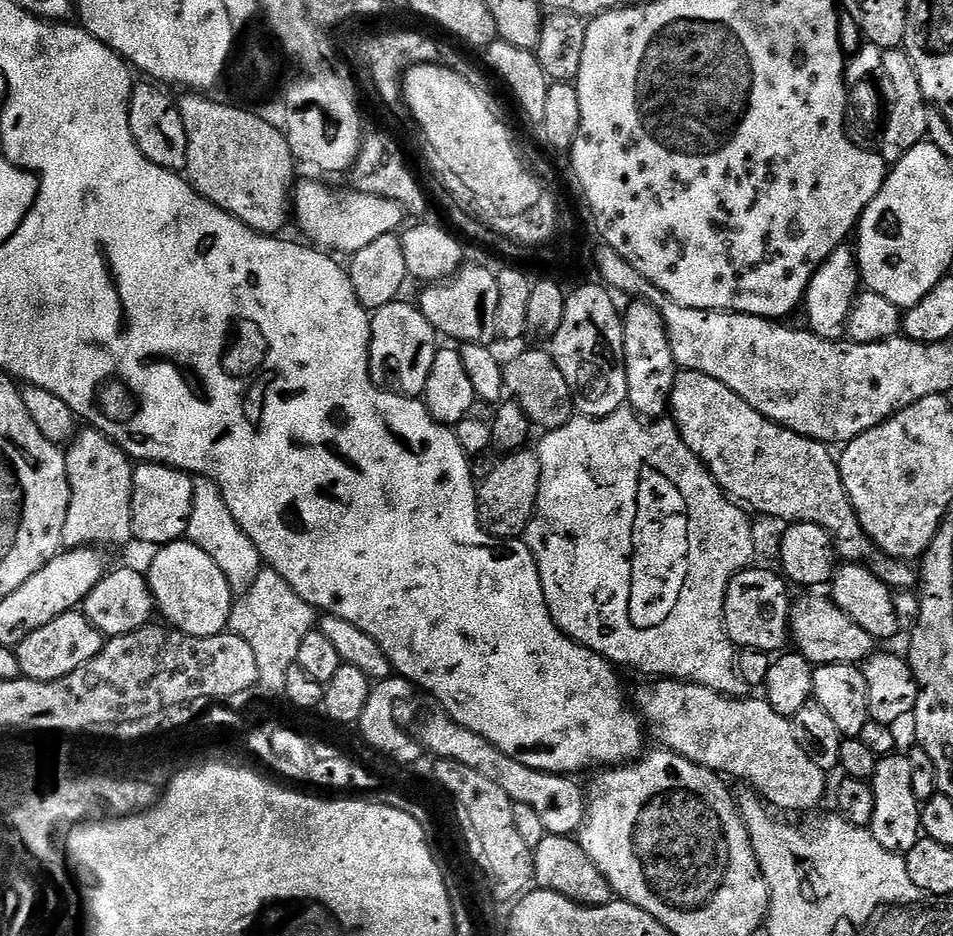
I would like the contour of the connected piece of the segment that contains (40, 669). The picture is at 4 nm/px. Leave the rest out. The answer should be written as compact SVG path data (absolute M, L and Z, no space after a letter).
M73 610L54 618L54 622L46 622L42 630L34 630L14 651L23 679L50 682L66 678L66 674L93 660L105 643L105 636L85 618L83 611Z

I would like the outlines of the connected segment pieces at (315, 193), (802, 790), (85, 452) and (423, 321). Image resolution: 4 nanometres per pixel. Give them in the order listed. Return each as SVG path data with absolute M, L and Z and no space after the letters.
M303 180L294 188L294 224L304 231L303 239L317 249L329 254L351 254L370 246L377 238L399 233L405 227L406 213L396 200L355 190L339 192L316 180Z
M660 678L648 683L652 684L636 692L637 698L640 699L638 711L651 739L653 736L660 743L657 745L663 746L667 751L677 752L679 756L685 756L687 760L693 760L712 772L723 774L725 777L733 776L736 780L745 780L746 783L753 784L761 792L757 793L773 809L808 812L823 802L824 791L828 788L828 780L824 777L827 776L825 769L810 762L806 750L802 750L802 746L798 746L798 738L794 738L791 719L778 714L778 710L774 710L774 706L770 706L767 699L723 696L722 693L701 684L690 684L671 678Z
M84 426L77 431L67 445L64 461L70 482L70 506L66 510L66 526L62 530L62 545L65 549L105 546L104 544L133 543L130 502L132 501L133 461L109 436L96 428Z
M397 298L371 313L372 341L368 365L372 368L372 379L377 385L384 386L387 380L393 380L403 395L420 398L426 390L426 378L430 378L430 366L434 366L438 333L415 303L403 304L402 301Z

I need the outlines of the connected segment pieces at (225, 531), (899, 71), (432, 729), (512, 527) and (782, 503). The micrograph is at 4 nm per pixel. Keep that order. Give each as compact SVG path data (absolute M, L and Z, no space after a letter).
M197 476L193 479L192 485L194 510L190 510L190 526L186 538L194 546L206 550L210 558L214 558L218 570L226 574L226 582L230 582L230 590L236 596L246 594L246 590L254 586L254 578L258 578L262 567L258 546L254 546L254 542L250 542L242 526L234 522L234 514L230 514L230 506L226 506L226 498L213 480L208 480L205 476Z
M903 47L889 48L881 55L880 72L888 79L892 101L889 104L887 101L886 104L888 121L884 124L884 133L880 136L878 151L884 163L891 166L898 163L906 154L910 154L914 146L925 143L928 136L928 103L924 100L918 74L914 70L914 62L910 62L908 53Z
M442 710L430 712L422 722L422 732L418 734L423 747L434 753L439 759L454 760L462 762L472 770L476 770L478 774L485 775L490 782L497 783L502 790L506 791L507 796L513 800L513 803L531 806L534 809L537 821L540 820L545 833L553 836L572 836L583 827L587 817L587 799L584 790L572 780L571 777L561 773L552 773L534 770L518 762L514 756L503 754L493 743L486 741L481 735L474 734L472 731L466 730L460 724L452 721L451 717Z
M535 451L507 453L504 461L489 474L478 488L480 522L492 536L502 540L520 538L528 531L528 523L536 515L538 490L542 482L542 466Z
M677 371L672 391L670 419L682 434L686 446L694 450L696 457L708 467L712 477L716 479L716 484L728 497L747 506L753 513L761 512L762 515L773 516L776 520L798 524L820 524L832 535L832 543L845 561L866 562L867 567L872 569L874 575L887 588L912 590L917 587L918 572L913 565L911 568L906 561L899 560L888 552L876 552L877 541L866 534L846 494L837 457L829 445L823 444L821 440L811 440L802 434L791 432L789 428L766 419L761 412L754 410L754 406L750 406L750 402L734 394L730 386L718 382L718 378L710 378L710 374L701 372Z

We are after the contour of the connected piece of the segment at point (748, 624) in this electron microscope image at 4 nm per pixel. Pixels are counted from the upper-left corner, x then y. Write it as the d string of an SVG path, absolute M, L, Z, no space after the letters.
M749 566L728 584L724 603L724 625L737 649L753 648L759 652L780 654L790 644L790 617L793 597L788 597L790 584L779 571Z

